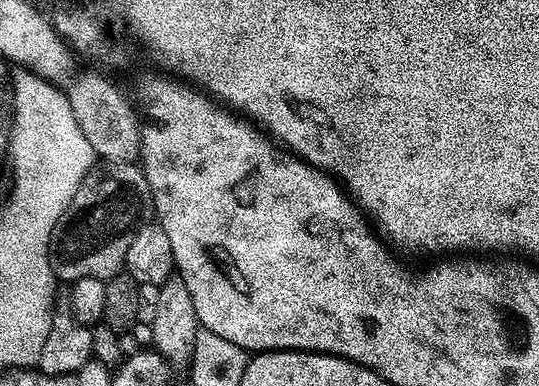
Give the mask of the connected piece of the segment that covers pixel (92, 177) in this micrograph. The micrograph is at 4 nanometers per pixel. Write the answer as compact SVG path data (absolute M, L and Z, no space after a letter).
M103 161L84 176L72 204L50 237L50 267L59 283L85 278L115 278L123 273L135 230L151 217L154 197L146 171L133 162Z

